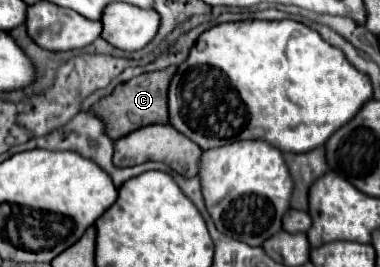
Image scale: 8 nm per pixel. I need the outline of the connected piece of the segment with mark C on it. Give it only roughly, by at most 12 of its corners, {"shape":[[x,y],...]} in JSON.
{"shape":[[176,66],[118,84],[90,110],[118,140],[168,122]]}

